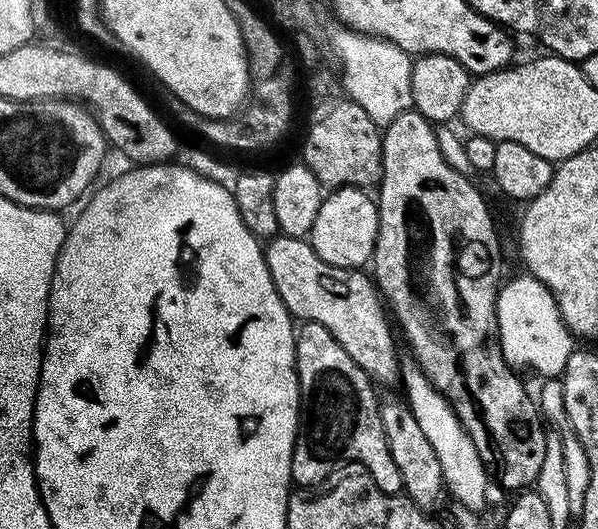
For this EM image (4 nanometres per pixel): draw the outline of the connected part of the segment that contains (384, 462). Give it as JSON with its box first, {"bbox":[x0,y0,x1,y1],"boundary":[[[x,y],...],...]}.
{"bbox":[291,321,402,493],"boundary":[[[311,321],[297,326],[294,366],[298,372],[300,420],[292,451],[291,482],[298,487],[313,487],[339,463],[355,461],[368,467],[380,491],[402,493],[400,467],[396,467],[384,439],[378,414],[380,401],[374,398],[372,378],[336,343],[328,327]]]}

